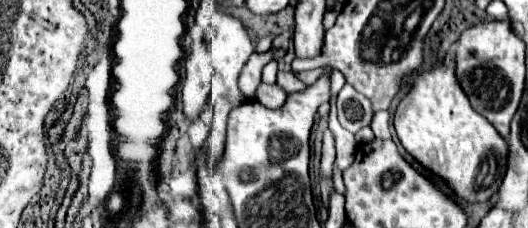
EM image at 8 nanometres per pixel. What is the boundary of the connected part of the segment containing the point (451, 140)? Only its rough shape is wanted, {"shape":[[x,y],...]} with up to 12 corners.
{"shape":[[454,68],[398,104],[404,150],[460,202],[492,200],[508,144]]}

